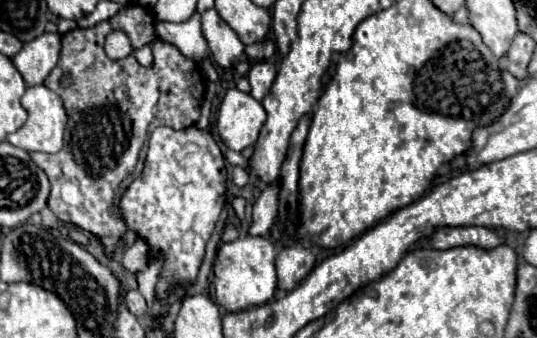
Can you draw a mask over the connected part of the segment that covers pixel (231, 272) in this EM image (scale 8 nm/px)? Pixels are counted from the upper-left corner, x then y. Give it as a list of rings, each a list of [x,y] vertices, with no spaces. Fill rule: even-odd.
[[[240,237],[230,243],[220,243],[214,259],[214,289],[216,301],[226,311],[242,311],[270,301],[276,293],[274,245],[264,237]]]

